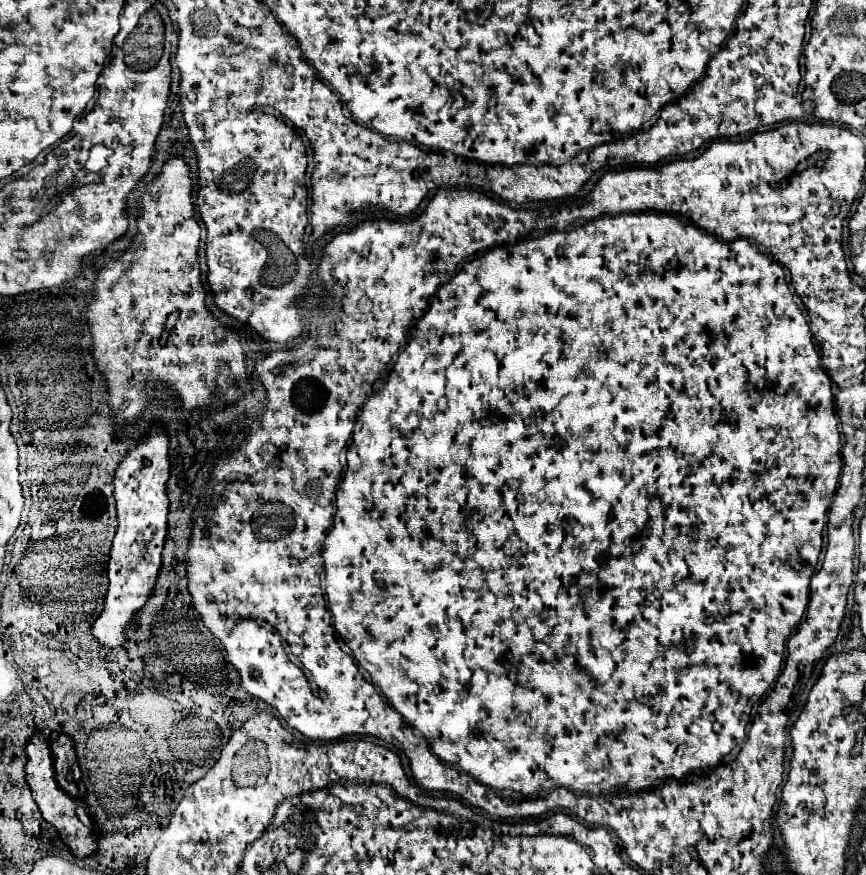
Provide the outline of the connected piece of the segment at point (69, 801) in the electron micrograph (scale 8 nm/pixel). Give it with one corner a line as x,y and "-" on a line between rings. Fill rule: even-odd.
36,731
36,733
28,739
26,759
28,759
28,761
26,761
26,767
24,767
24,769
26,769
26,781
28,781
30,789
32,789
32,797
34,797
36,805
38,805
42,817
44,817
48,823
52,823
54,827
58,827
60,839
72,849
74,855
78,855
78,857
88,857
88,855
96,853
98,845
96,845
94,829
88,827
88,825
84,825
84,823
76,817
74,809
76,809
78,803
76,803
66,791
62,791
62,789
58,787
58,783
56,783
50,745
48,745
48,739
44,737
42,731

